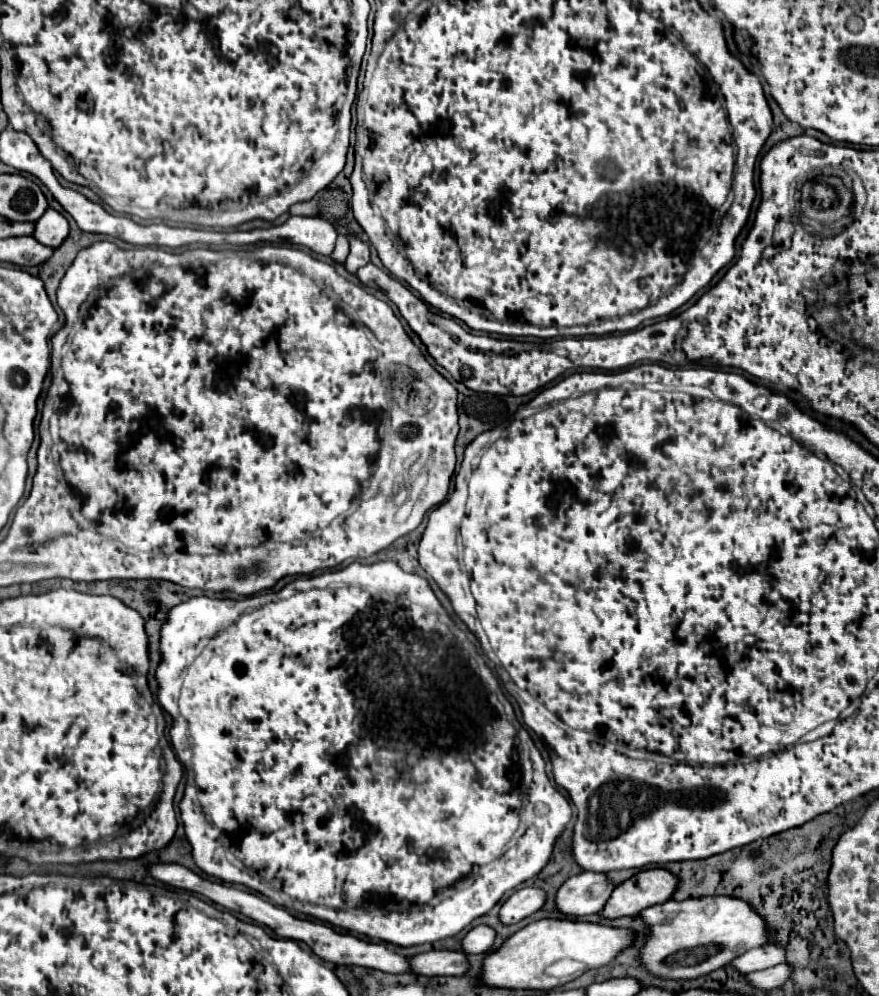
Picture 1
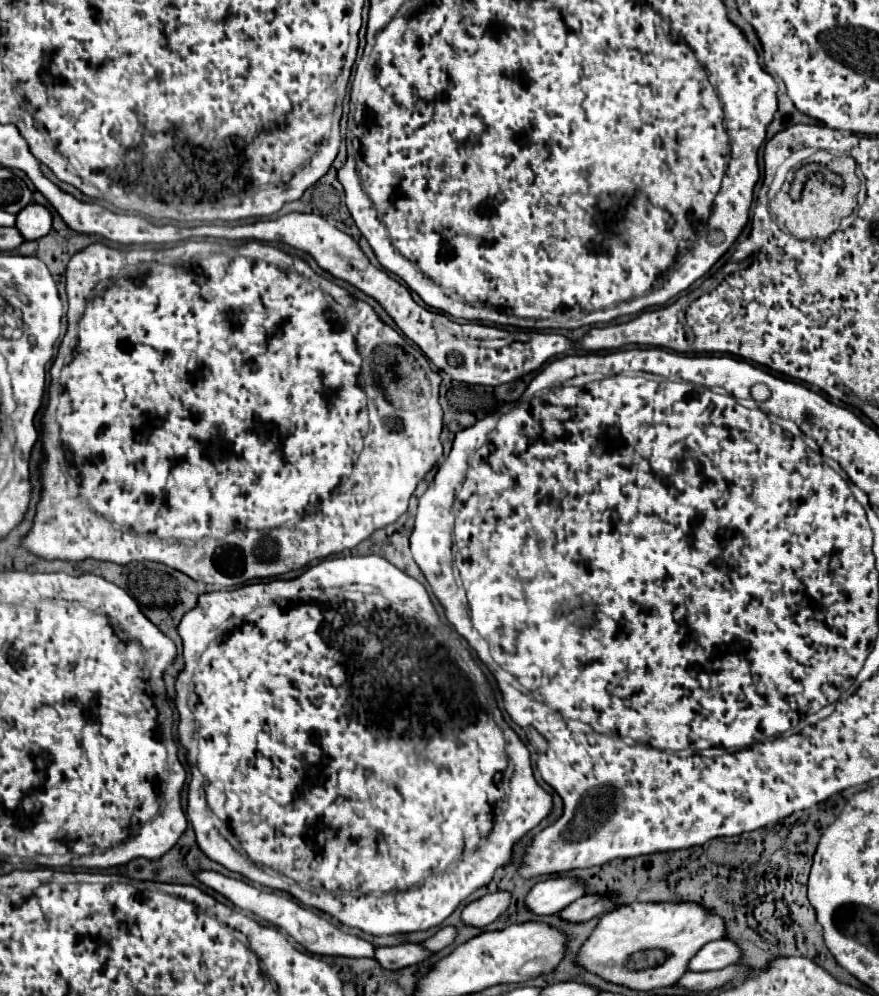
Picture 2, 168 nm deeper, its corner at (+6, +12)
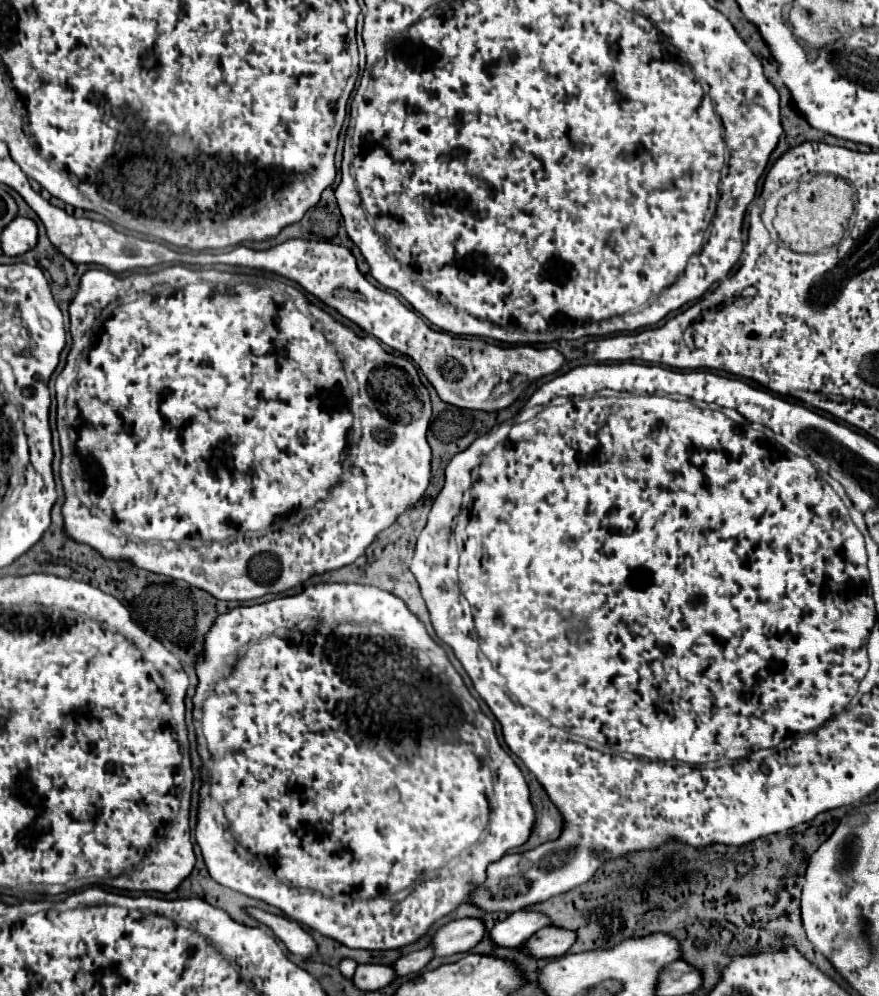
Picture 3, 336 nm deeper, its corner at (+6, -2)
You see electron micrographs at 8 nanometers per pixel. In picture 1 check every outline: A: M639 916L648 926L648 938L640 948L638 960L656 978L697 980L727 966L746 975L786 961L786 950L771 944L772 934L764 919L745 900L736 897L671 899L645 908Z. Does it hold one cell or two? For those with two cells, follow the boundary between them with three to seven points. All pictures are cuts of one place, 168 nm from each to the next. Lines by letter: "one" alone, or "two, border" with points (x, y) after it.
A: two, border (769, 942), (742, 952), (735, 956), (728, 965)

